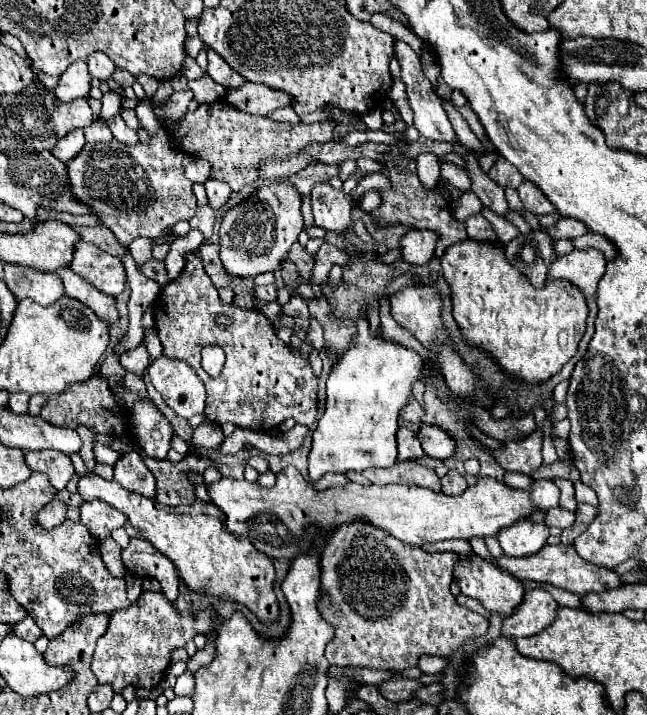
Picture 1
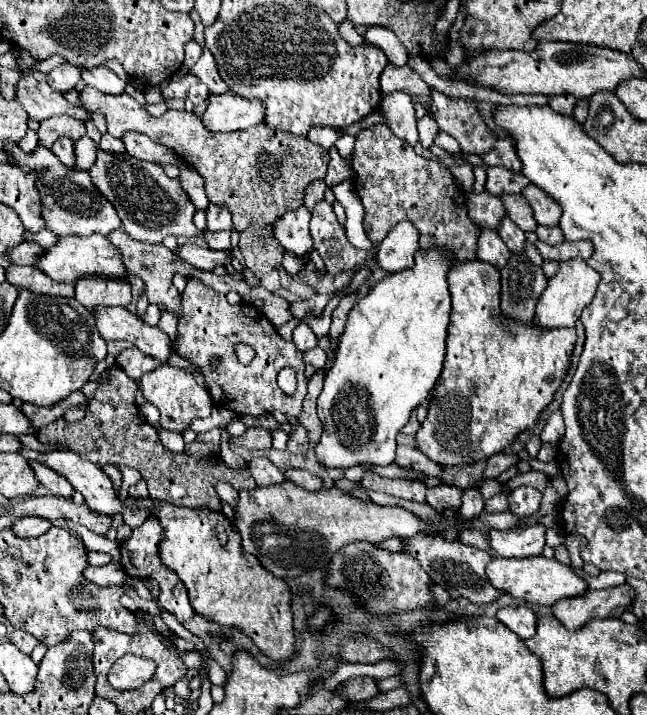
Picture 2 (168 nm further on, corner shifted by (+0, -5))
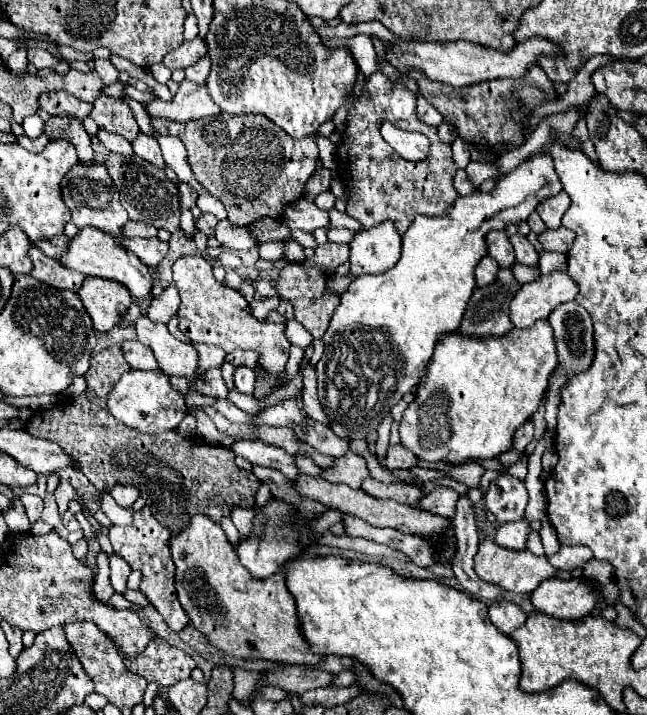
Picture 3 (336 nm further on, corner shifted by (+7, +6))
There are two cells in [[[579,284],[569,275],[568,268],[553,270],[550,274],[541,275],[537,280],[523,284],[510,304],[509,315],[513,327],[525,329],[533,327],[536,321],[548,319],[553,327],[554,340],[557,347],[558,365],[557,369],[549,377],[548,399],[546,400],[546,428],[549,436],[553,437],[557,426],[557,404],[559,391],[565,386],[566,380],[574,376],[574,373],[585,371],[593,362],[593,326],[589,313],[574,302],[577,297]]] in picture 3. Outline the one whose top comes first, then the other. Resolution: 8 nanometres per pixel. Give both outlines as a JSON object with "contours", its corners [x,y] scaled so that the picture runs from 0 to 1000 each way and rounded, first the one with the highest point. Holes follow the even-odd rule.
{"contours":[[[[878,375],[855,378],[830,392],[808,397],[788,425],[787,441],[793,457],[824,457],[828,449],[847,446],[849,439],[867,425],[887,421],[895,397],[879,385]]],[[[879,421],[867,425],[859,434],[855,434],[847,442],[849,453],[855,457],[856,476],[861,485],[862,510],[861,516],[853,520],[849,527],[847,558],[844,559],[844,599],[849,610],[855,611],[861,596],[861,565],[864,561],[864,547],[873,540],[875,531],[887,526],[887,522],[904,519],[917,506],[918,481],[917,481],[917,456],[910,438],[892,425],[892,422]]]]}

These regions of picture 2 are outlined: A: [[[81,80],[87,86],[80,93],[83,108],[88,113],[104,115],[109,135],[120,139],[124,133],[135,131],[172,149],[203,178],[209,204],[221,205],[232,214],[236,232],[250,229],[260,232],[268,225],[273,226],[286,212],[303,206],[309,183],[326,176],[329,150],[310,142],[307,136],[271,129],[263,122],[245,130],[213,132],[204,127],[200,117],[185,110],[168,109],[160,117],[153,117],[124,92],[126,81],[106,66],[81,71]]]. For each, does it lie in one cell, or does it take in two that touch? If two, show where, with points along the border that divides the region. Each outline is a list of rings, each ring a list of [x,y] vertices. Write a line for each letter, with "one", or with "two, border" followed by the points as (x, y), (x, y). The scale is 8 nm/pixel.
A: two, border (87, 86), (93, 86), (109, 94), (123, 92)

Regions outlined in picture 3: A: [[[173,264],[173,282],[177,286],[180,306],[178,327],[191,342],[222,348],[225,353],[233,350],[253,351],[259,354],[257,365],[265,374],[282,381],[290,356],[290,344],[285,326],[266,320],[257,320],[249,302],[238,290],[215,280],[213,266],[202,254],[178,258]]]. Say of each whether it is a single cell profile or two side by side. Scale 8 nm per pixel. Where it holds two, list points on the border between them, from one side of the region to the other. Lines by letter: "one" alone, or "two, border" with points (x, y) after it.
A: one

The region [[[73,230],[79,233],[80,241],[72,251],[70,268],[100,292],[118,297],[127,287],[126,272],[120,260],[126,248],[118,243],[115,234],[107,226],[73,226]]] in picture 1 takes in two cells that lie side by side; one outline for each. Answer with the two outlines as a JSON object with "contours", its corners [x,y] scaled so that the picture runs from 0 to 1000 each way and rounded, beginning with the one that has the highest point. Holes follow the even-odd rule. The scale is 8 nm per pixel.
{"contours":[[[[113,316],[113,322],[122,326],[124,337],[142,340],[162,354],[181,359],[190,359],[195,354],[195,347],[182,340],[165,316]]],[[[128,337],[117,340],[111,357],[108,375],[155,408],[182,415],[196,401],[195,380],[185,359]]]]}

